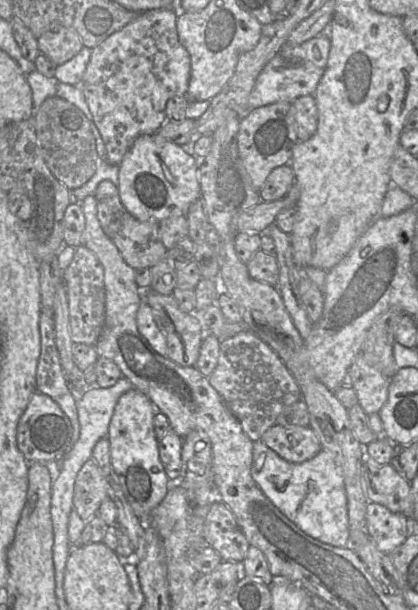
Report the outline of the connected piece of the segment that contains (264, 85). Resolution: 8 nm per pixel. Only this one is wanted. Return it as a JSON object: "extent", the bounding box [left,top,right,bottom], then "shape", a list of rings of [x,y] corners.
{"extent":[249,33,330,110],"shape":[[[325,33],[297,46],[287,43],[283,45],[258,75],[249,97],[250,110],[276,102],[292,103],[295,99],[306,95],[314,96],[316,87],[325,71],[329,52],[330,40]]]}

